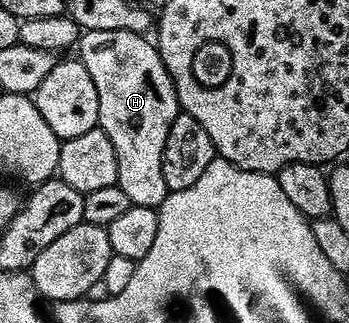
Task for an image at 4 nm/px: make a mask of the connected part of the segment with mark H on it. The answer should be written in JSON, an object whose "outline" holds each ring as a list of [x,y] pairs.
{"outline":[[[89,30],[80,37],[78,50],[78,61],[85,64],[97,87],[98,129],[109,136],[113,152],[117,152],[117,185],[129,196],[132,206],[157,208],[169,193],[165,176],[161,176],[165,136],[169,136],[175,115],[180,113],[171,77],[158,49],[154,41],[128,30]]]}

